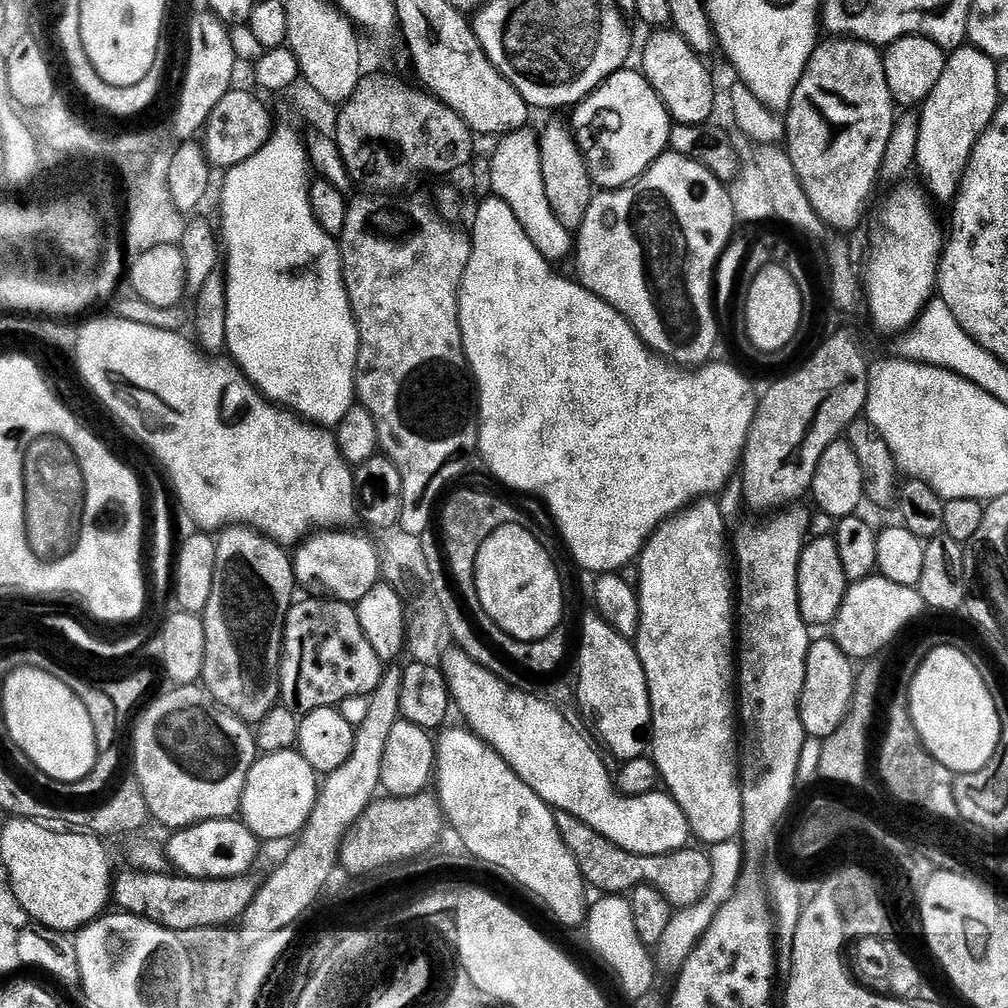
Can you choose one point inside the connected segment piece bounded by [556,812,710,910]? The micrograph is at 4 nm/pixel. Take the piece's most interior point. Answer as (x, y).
(682, 877)

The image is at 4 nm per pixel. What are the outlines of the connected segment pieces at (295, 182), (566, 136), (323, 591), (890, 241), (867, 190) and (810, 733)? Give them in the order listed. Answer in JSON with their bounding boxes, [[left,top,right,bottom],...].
[[220,127,360,430],[539,118,594,230],[295,533,382,606],[862,188,942,333],[786,38,898,229],[800,639,857,741]]

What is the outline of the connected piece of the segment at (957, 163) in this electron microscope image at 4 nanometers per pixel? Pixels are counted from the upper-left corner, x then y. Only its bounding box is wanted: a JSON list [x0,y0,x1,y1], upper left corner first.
[915,46,1002,201]

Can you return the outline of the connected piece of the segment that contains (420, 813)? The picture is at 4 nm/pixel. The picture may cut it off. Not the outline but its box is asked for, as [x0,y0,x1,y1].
[339,795,446,878]

